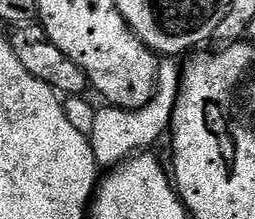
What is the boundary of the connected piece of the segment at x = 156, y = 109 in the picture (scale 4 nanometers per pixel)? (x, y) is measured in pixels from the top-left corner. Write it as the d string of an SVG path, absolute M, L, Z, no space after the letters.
M165 58L157 65L157 89L147 102L147 106L127 110L112 106L101 106L93 116L93 125L87 128L89 145L95 154L98 165L102 169L112 170L119 164L124 164L131 156L144 153L161 135L170 131L173 123L173 111L177 105L177 95L181 93L182 69L177 68L178 61Z

